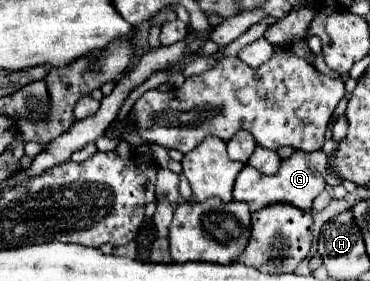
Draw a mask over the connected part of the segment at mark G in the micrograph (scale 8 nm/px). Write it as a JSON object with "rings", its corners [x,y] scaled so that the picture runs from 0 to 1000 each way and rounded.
{"rings":[[[800,530],[773,573],[762,566],[746,623],[714,623],[703,609],[692,609],[686,594],[665,587],[638,637],[632,715],[665,715],[676,730],[676,751],[697,751],[735,722],[784,722],[805,744],[832,751],[843,737],[843,715],[881,665],[881,609],[886,609],[886,566],[870,530],[843,537],[843,544]]]}

